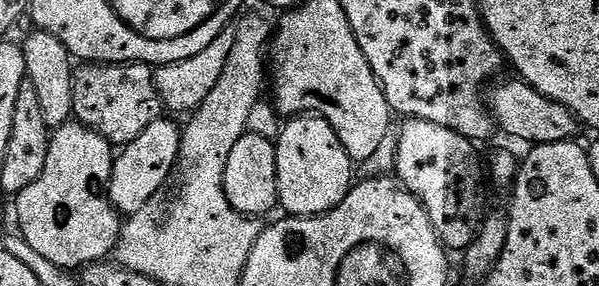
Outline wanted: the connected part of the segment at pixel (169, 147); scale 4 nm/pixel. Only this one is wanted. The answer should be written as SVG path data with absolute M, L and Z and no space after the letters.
M159 119L144 127L144 131L140 131L140 135L136 135L136 139L129 141L120 155L115 156L108 192L110 201L119 214L129 215L143 209L149 201L159 196L158 192L175 172L183 130L180 125L178 129L176 122L166 120Z

